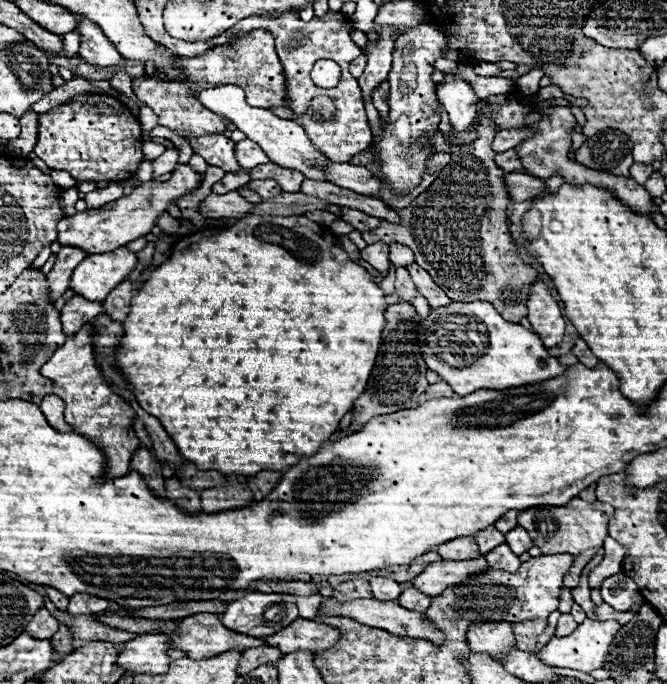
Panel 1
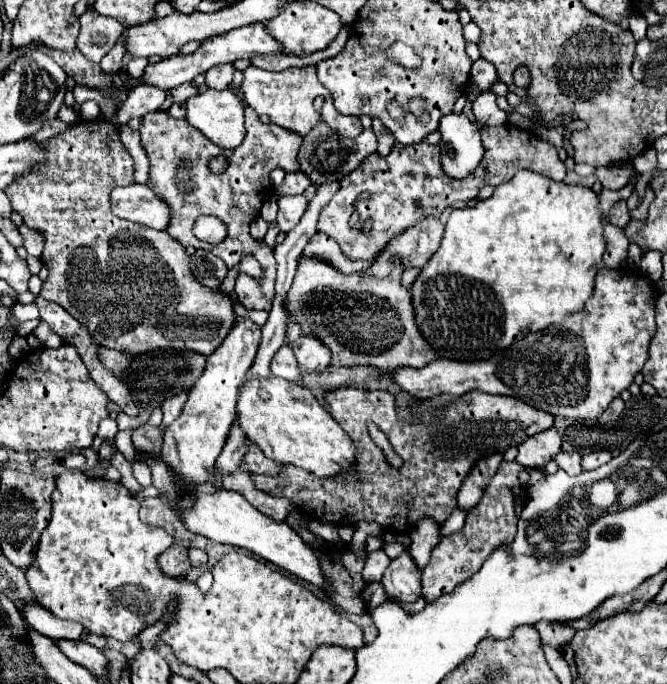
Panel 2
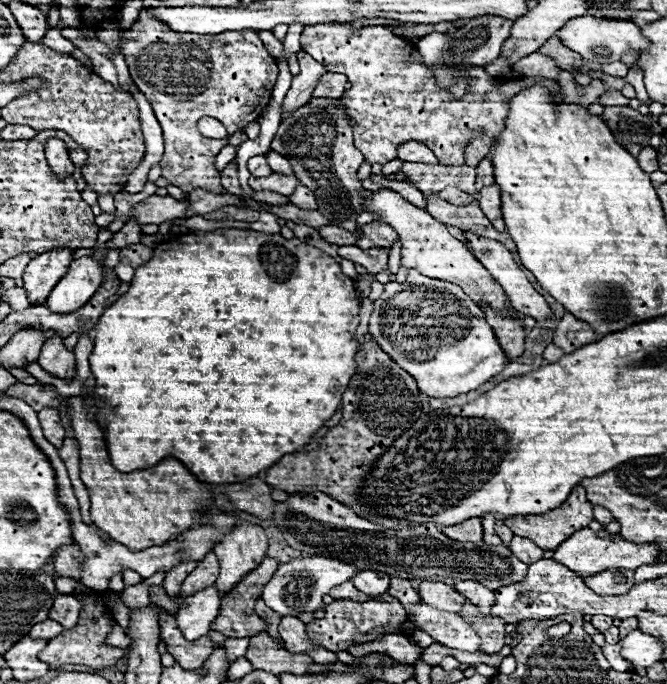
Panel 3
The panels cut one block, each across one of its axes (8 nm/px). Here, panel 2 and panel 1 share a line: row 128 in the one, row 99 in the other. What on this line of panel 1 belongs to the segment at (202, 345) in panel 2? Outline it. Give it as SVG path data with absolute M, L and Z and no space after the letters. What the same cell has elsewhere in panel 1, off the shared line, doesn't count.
M78 94L58 104L50 112L38 114L38 142L34 154L52 170L66 170L78 182L122 182L134 176L138 164L144 160L142 128L130 110L116 98L104 94Z

